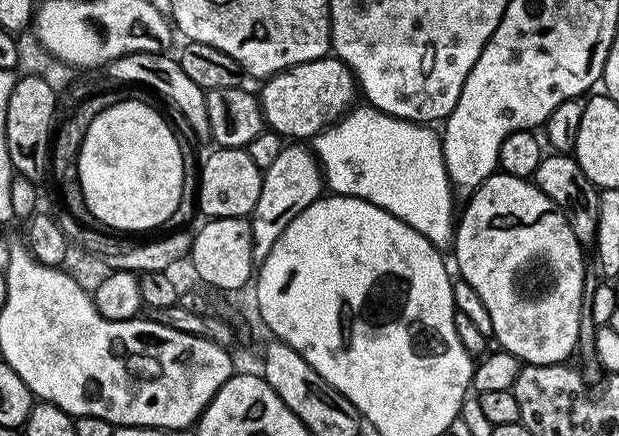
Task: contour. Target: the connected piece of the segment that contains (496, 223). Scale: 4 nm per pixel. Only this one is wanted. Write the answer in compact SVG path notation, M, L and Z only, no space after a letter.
M497 172L489 176L478 189L472 191L467 202L468 207L465 208L464 215L462 213L459 215L454 235L456 266L460 269L459 277L466 284L470 284L470 288L474 288L474 292L478 292L482 304L486 304L486 309L490 311L491 337L493 339L497 338L501 342L499 345L505 351L518 358L521 363L529 366L555 366L567 363L571 359L568 357L571 356L572 352L574 354L577 349L579 340L579 308L582 305L583 280L586 275L586 268L584 268L584 254L580 251L583 250L582 243L574 236L566 216L536 187L535 181L510 176L503 172Z

